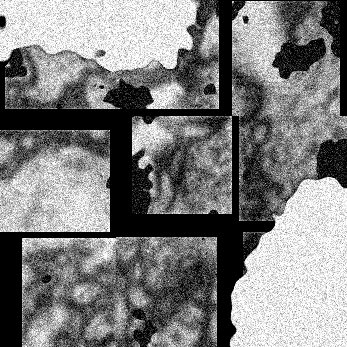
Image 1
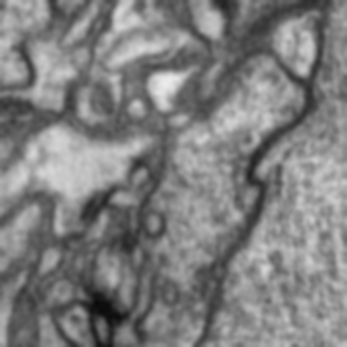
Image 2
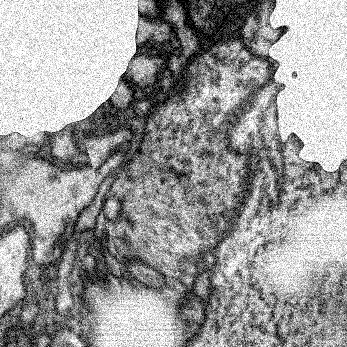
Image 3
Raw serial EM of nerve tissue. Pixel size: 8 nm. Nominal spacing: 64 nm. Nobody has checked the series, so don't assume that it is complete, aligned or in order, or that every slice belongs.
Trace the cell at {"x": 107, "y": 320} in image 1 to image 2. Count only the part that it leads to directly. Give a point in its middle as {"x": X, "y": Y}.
{"x": 64, "y": 292}

